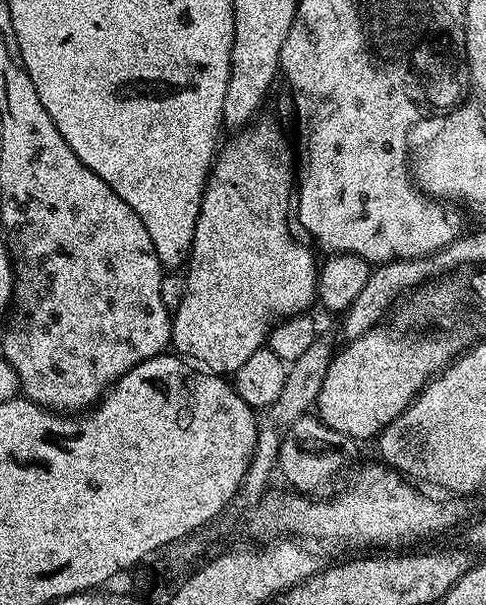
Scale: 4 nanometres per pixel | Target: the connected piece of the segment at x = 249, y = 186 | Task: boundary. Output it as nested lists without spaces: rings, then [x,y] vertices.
[[[261,120],[235,131],[231,135],[234,137],[227,144],[225,141],[217,153],[206,177],[194,241],[184,268],[186,289],[172,312],[173,351],[187,361],[195,360],[190,362],[211,374],[233,374],[240,370],[245,360],[267,343],[270,329],[279,320],[309,313],[318,294],[319,265],[316,260],[314,264],[315,249],[309,243],[301,244],[290,233],[292,197],[296,192],[296,168],[290,165],[290,148],[272,121]]]

